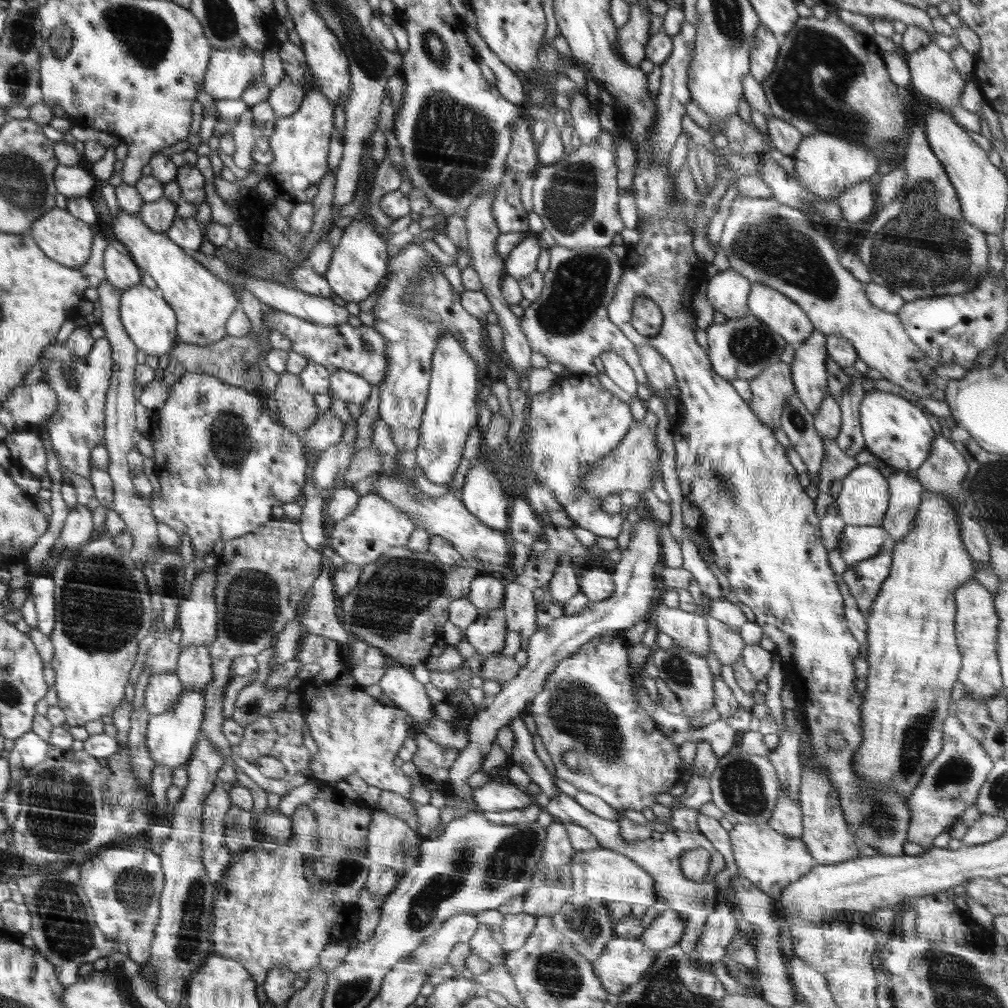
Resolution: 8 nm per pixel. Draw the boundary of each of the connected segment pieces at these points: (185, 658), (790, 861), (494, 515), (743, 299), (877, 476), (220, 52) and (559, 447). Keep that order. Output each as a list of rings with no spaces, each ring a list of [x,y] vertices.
[[[181,647],[180,662],[176,673],[184,688],[196,689],[204,694],[208,683],[213,679],[213,661],[209,647]]]
[[[769,822],[737,823],[729,832],[729,837],[739,874],[745,876],[772,899],[779,898],[786,886],[800,880],[815,865],[815,860],[802,839],[791,839],[776,832]]]
[[[481,459],[468,470],[463,488],[457,495],[466,510],[482,524],[504,531],[509,523],[511,499],[502,488],[503,484]]]
[[[729,268],[719,271],[707,280],[709,285],[706,298],[714,310],[721,312],[728,319],[741,319],[750,314],[747,298],[751,282],[745,276]]]
[[[869,464],[854,468],[841,480],[841,490],[836,498],[834,512],[846,525],[882,525],[889,504],[887,479],[876,468]]]
[[[214,49],[205,72],[204,91],[218,100],[239,100],[252,82],[264,83],[264,50]]]
[[[584,373],[557,378],[548,390],[535,394],[529,399],[527,441],[524,445],[524,448],[530,451],[528,471],[536,474],[539,483],[554,492],[556,500],[564,507],[566,514],[574,525],[590,530],[590,532],[594,532],[598,536],[617,538],[622,532],[622,521],[624,519],[621,514],[603,512],[603,500],[598,499],[598,497],[596,499],[590,497],[580,487],[580,483],[582,483],[582,478],[590,472],[590,468],[598,460],[602,460],[604,456],[610,454],[612,450],[615,450],[620,445],[634,422],[629,404],[622,402],[609,390],[606,390],[597,377]]]

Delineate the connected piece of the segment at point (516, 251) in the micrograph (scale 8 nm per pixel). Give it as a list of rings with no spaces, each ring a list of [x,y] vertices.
[[[535,234],[519,242],[504,259],[507,276],[520,280],[536,271],[542,246],[543,242]]]

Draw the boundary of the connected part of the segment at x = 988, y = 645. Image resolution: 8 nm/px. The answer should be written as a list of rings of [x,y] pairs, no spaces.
[[[968,580],[954,591],[956,605],[955,637],[961,652],[961,669],[957,680],[964,684],[967,697],[983,700],[1003,690],[1003,678],[997,657],[999,618],[993,603],[993,594],[976,580]]]

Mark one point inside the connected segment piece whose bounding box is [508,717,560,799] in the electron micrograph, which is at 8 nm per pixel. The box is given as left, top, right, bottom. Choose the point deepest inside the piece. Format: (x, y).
(523, 754)

